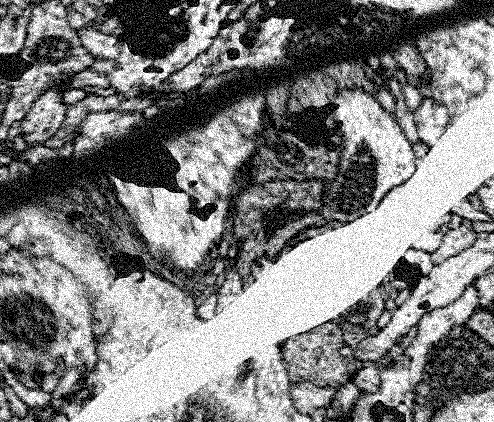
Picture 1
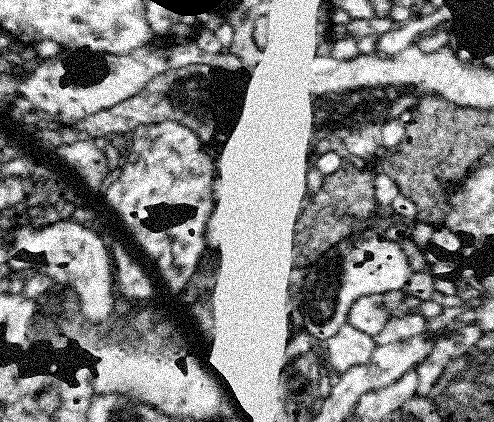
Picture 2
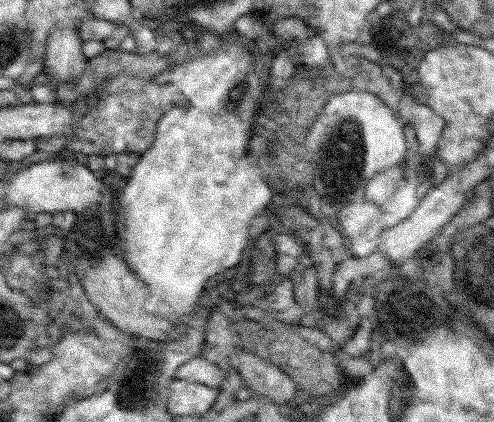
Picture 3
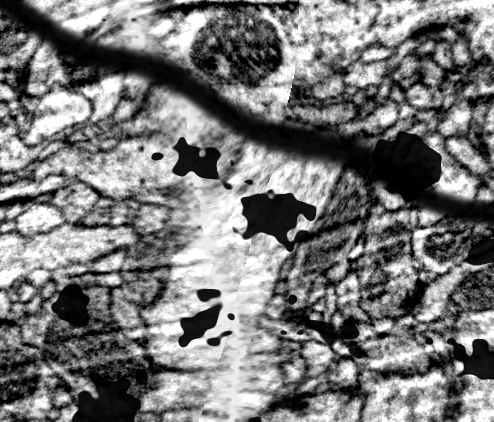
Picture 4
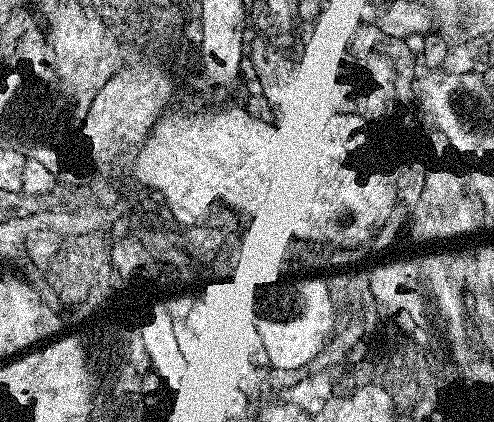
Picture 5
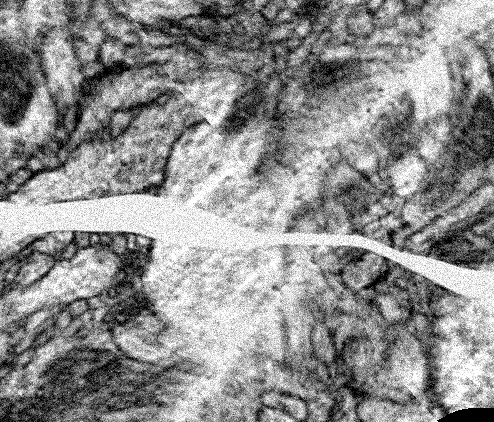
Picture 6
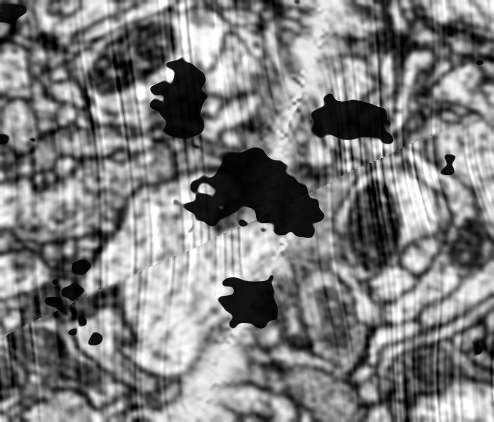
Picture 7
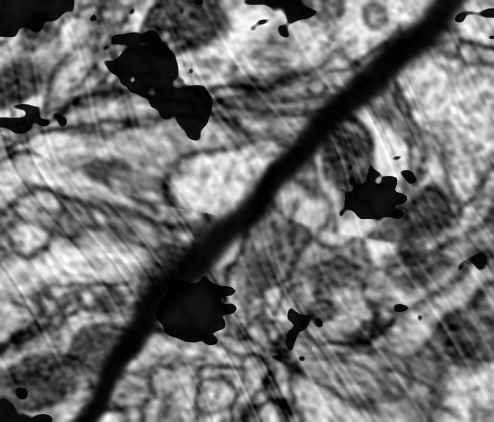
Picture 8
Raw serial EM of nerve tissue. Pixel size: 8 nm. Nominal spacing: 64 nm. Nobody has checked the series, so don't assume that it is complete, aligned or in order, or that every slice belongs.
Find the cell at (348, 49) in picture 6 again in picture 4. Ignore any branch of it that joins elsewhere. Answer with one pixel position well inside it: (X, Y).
(458, 119)

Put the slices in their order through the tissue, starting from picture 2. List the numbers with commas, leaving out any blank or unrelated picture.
2, 1, 5, 3, 7, 6, 8, 4

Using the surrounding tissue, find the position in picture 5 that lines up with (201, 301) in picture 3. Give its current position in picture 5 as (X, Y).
(130, 184)

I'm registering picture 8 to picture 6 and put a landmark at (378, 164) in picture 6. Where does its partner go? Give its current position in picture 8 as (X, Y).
(327, 222)

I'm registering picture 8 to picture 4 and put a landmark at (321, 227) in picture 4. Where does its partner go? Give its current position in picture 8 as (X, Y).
(246, 260)

